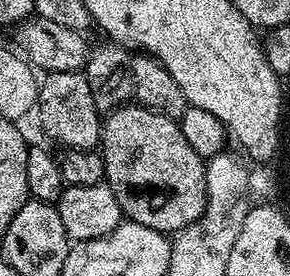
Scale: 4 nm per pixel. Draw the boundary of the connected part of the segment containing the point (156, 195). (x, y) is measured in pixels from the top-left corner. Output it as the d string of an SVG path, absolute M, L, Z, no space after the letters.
M139 104L117 107L105 117L101 125L100 154L104 163L105 183L114 192L121 213L127 219L145 224L156 231L174 234L201 218L205 204L208 203L206 162L190 146L175 119Z

